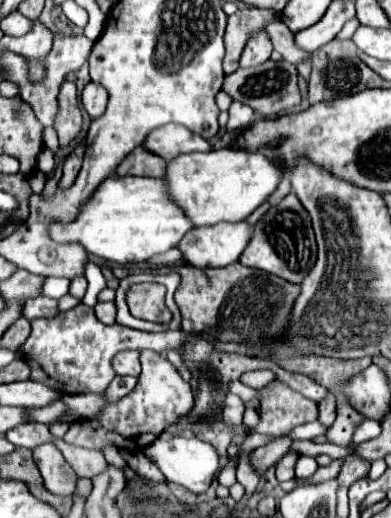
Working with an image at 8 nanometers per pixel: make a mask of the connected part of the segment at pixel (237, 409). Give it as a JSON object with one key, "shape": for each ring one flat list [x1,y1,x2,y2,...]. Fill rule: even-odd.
{"shape":[[230,394,226,396,226,404,224,404,224,410,222,410,222,416,228,424,242,424,242,414,244,414,244,402,236,396,236,394]]}

